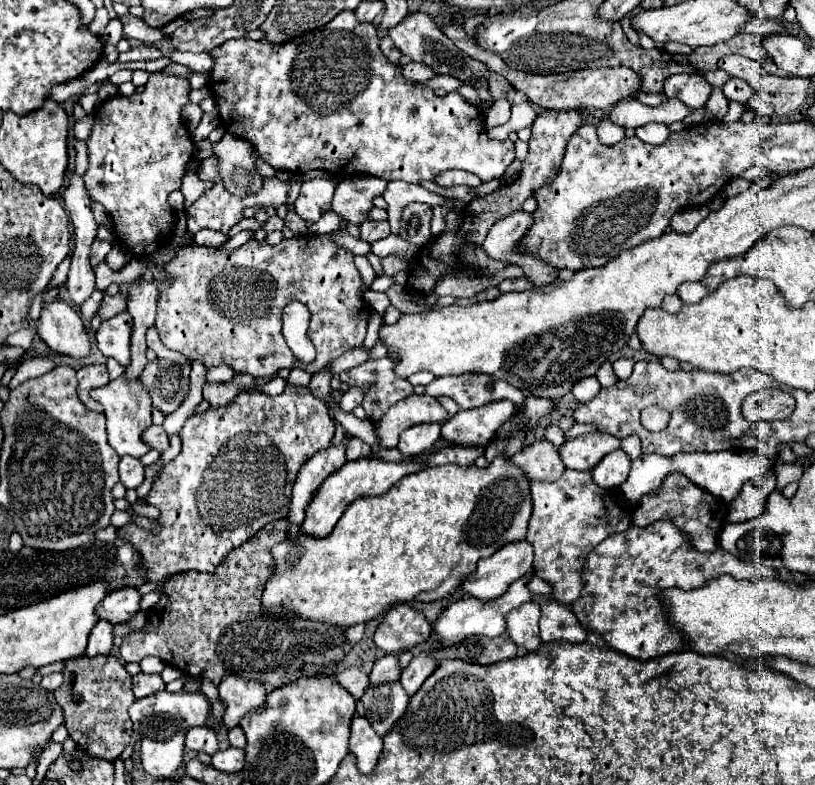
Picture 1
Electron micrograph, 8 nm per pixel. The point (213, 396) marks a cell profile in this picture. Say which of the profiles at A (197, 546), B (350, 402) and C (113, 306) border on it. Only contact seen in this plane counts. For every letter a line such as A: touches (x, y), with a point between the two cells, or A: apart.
A: touches (227, 404)
B: apart
C: apart

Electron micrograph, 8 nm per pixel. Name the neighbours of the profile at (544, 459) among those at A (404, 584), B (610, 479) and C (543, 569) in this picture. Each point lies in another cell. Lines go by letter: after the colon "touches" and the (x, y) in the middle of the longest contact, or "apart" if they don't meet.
A: touches (519, 470)
B: apart
C: touches (549, 481)

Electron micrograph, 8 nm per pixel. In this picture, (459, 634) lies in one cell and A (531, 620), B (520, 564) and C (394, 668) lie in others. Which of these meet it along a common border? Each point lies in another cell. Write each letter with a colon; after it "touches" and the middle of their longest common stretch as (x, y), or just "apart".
A: touches (510, 611)
B: touches (502, 593)
C: apart

